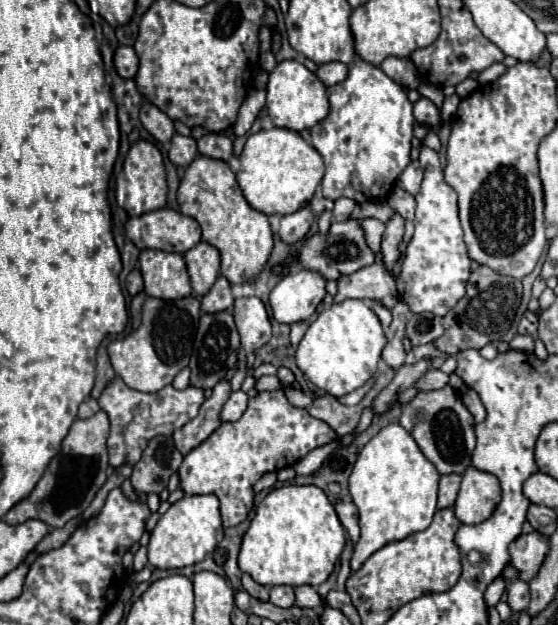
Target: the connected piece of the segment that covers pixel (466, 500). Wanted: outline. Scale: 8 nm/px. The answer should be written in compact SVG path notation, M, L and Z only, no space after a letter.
M469 466L463 472L461 490L455 502L455 516L463 524L479 524L487 520L501 502L501 486L497 476Z

